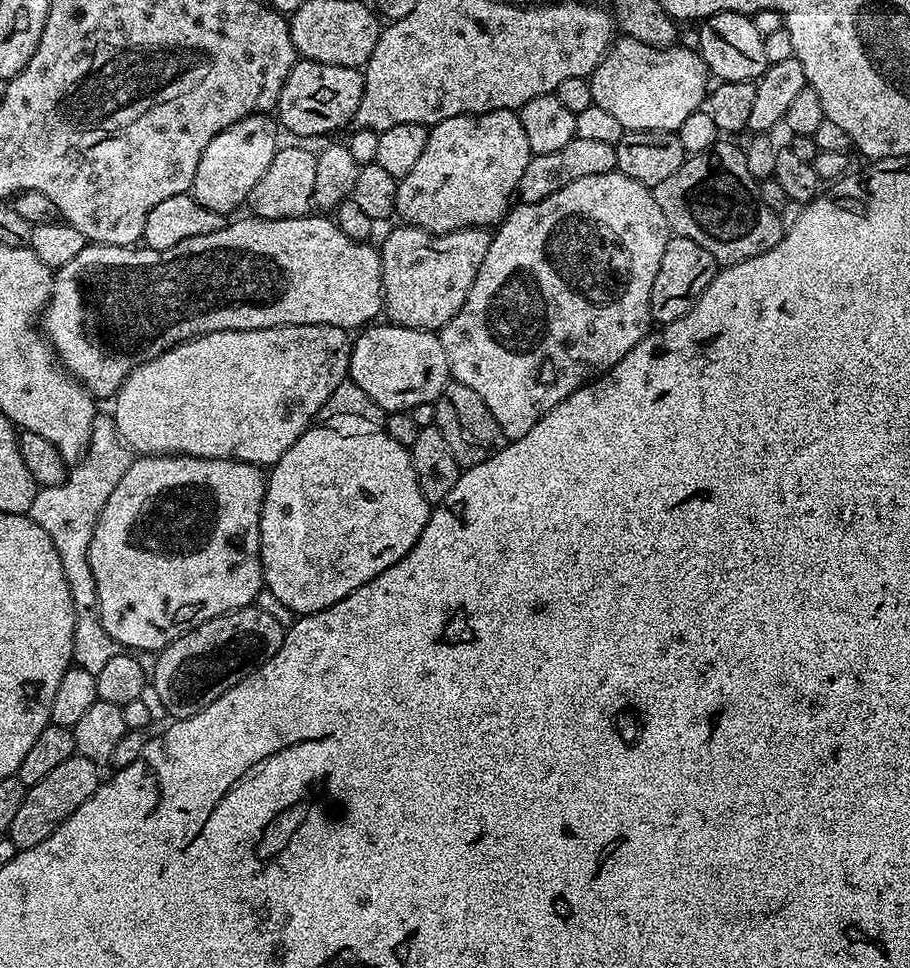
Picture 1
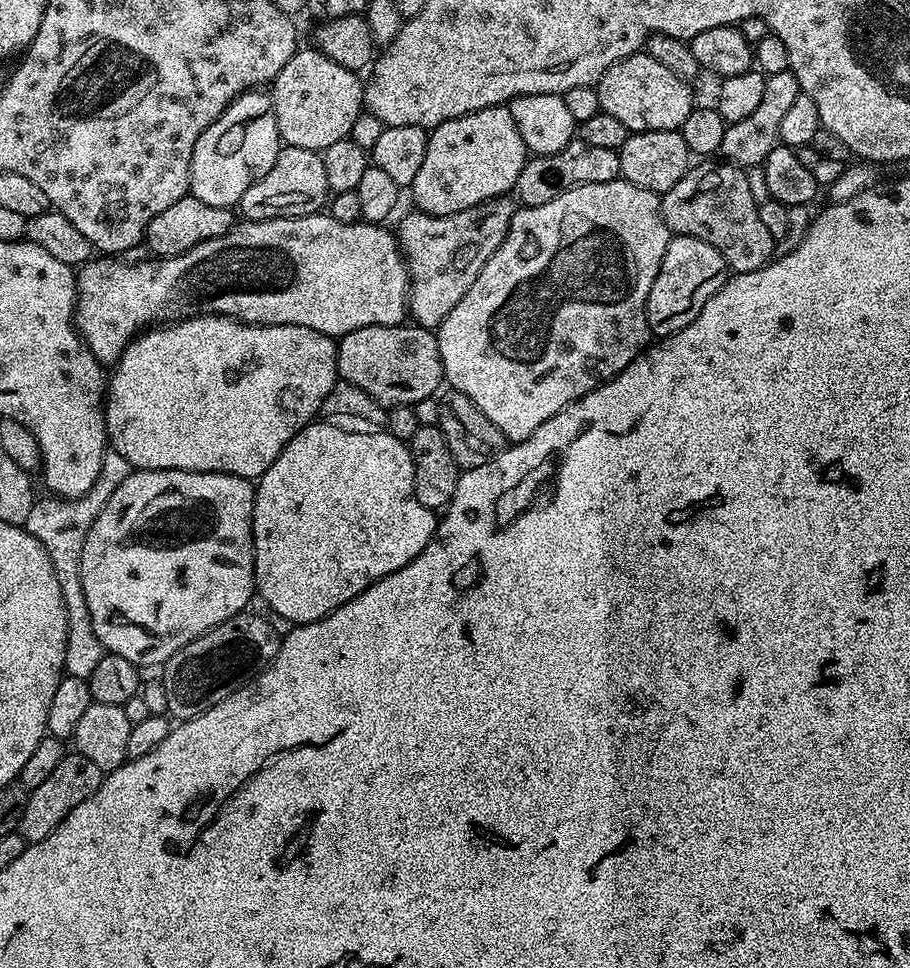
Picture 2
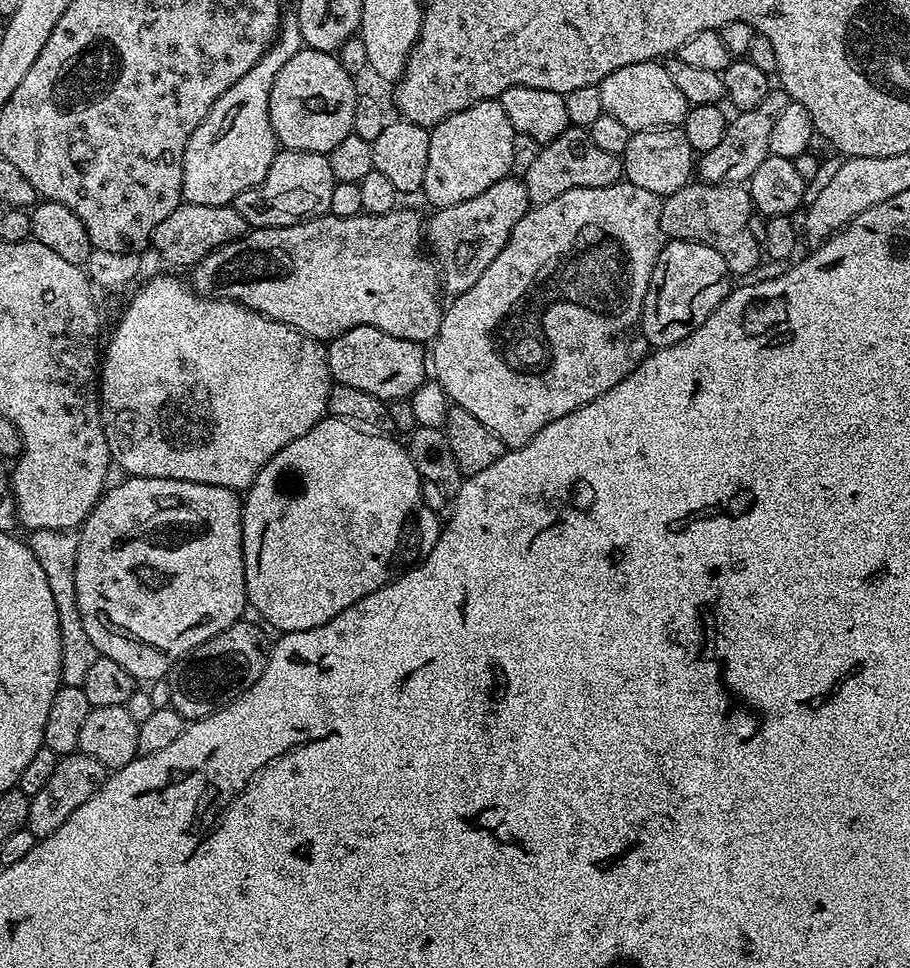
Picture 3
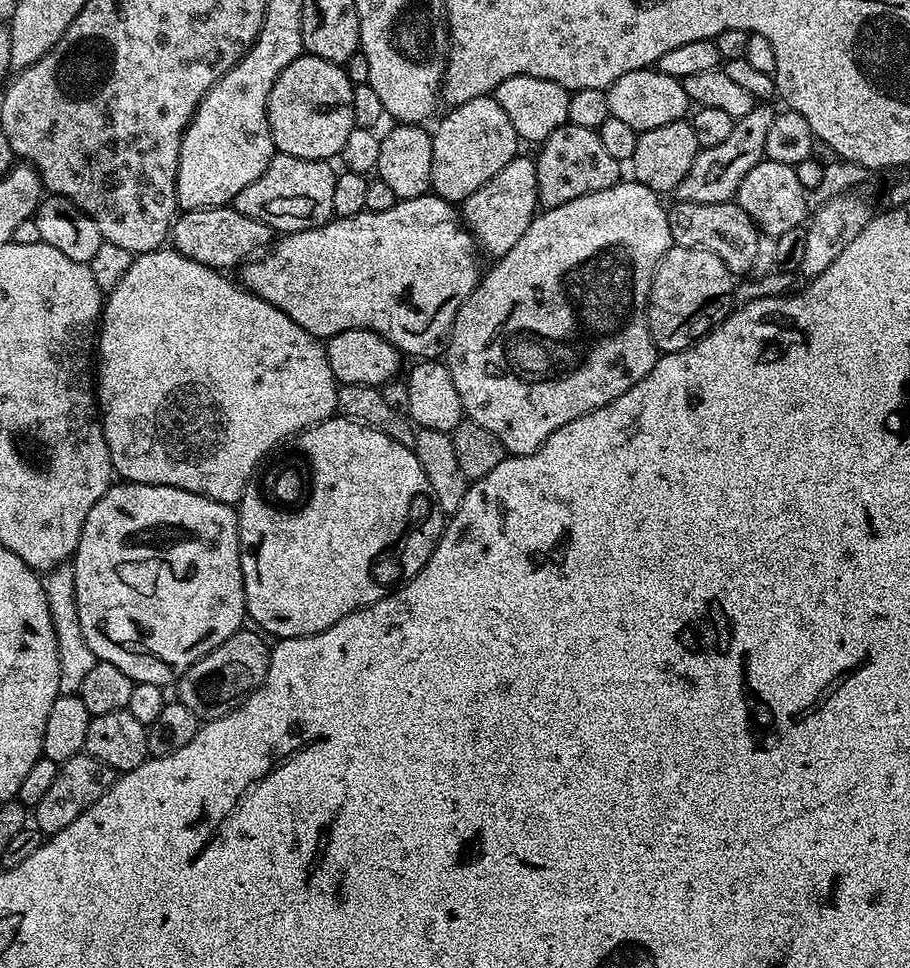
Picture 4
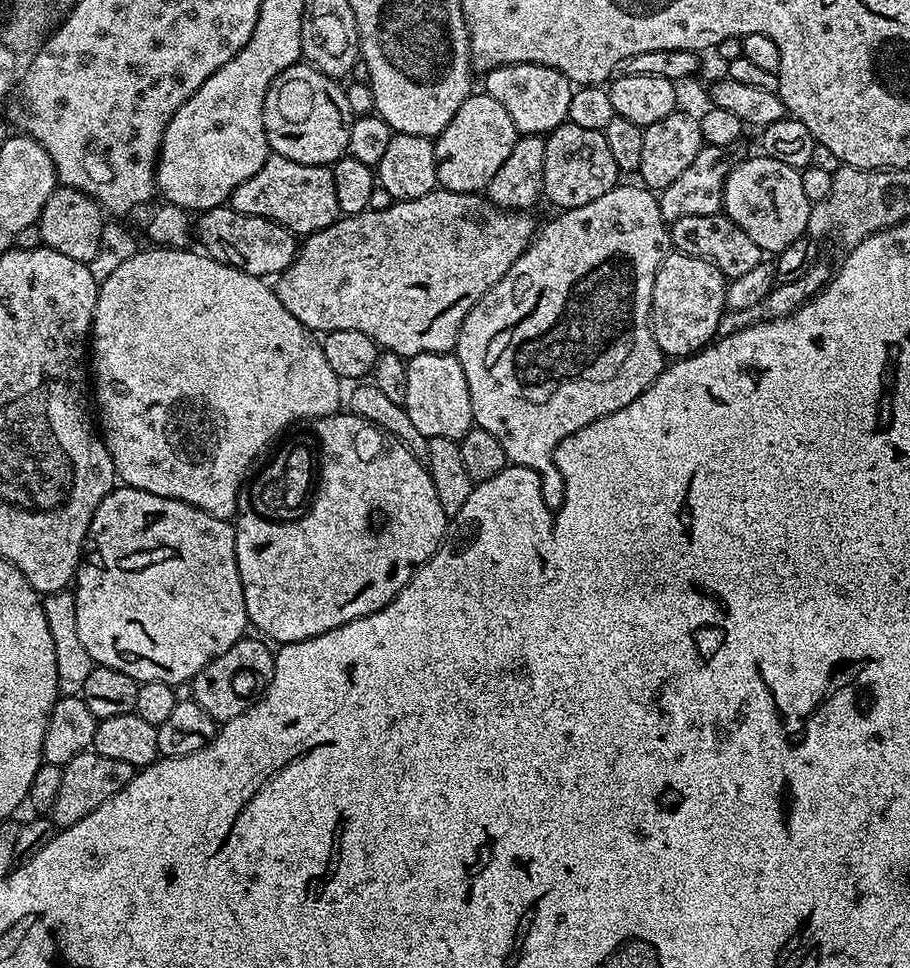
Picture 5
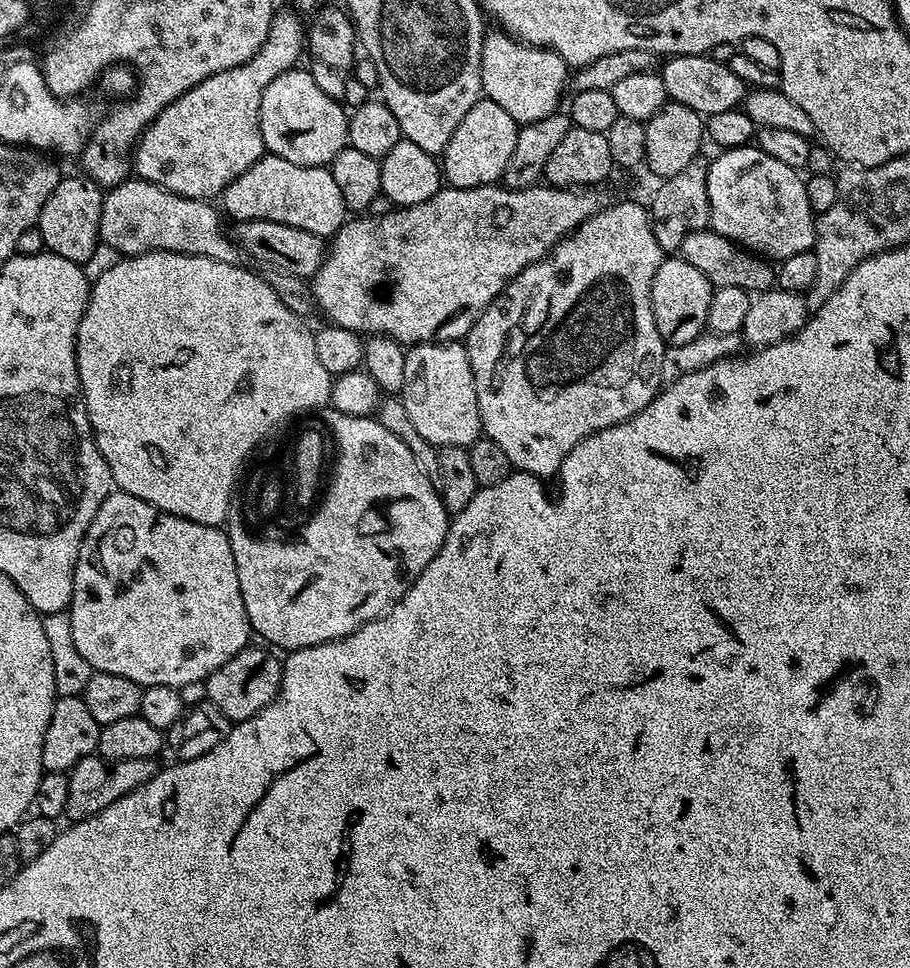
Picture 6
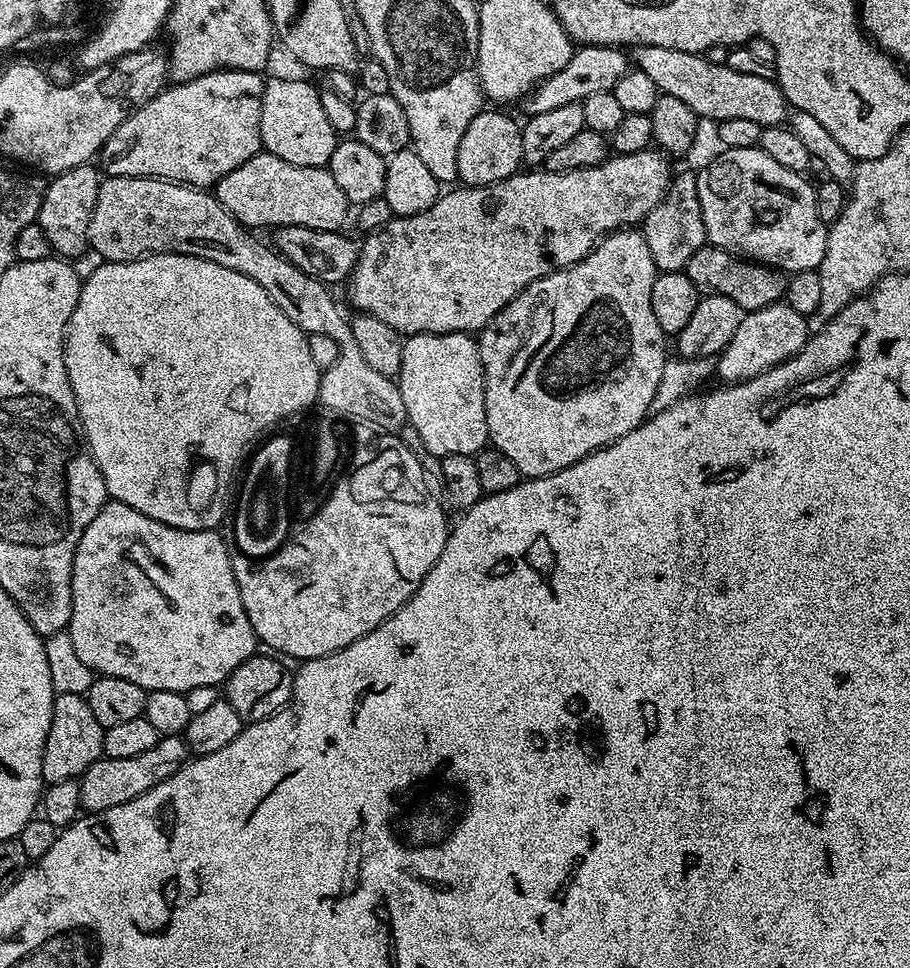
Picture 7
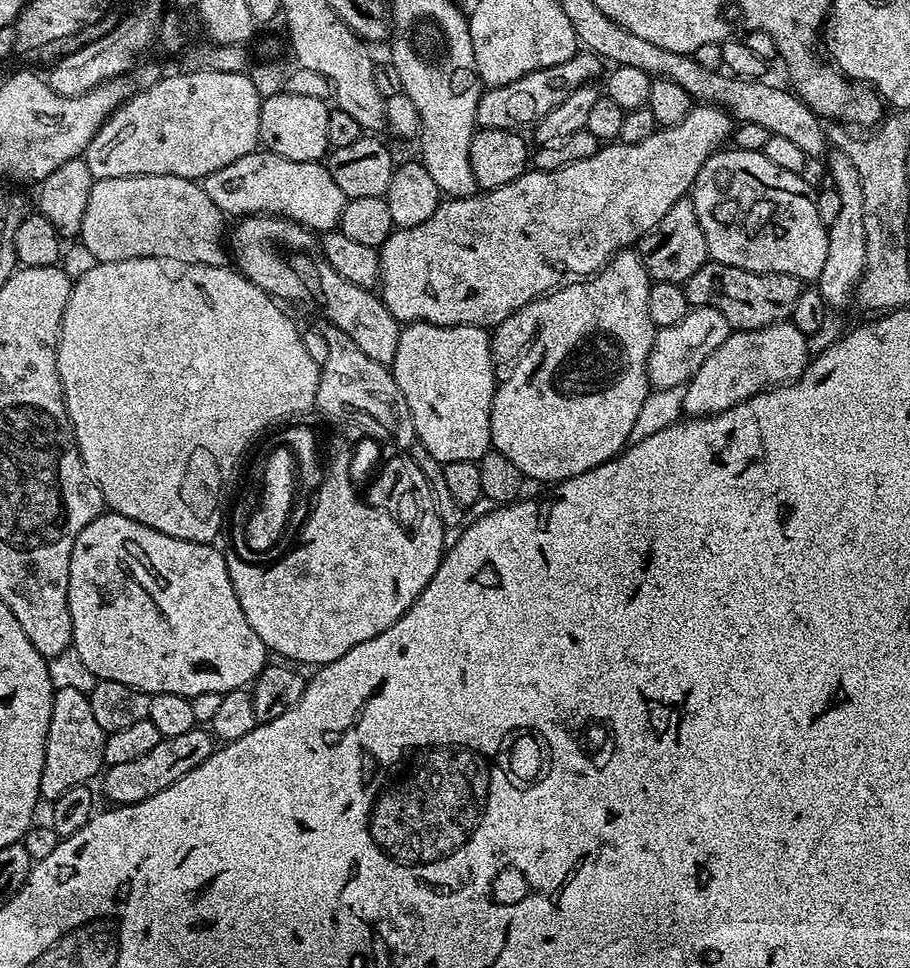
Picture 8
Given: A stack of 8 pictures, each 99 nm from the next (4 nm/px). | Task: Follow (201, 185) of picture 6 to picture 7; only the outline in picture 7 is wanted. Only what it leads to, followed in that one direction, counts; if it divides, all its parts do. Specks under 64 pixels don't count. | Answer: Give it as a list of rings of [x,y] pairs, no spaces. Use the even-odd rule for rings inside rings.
[[[217,70],[193,80],[173,83],[128,118],[103,145],[98,160],[108,176],[155,176],[158,180],[174,180],[194,188],[211,189],[230,170],[238,170],[242,162],[261,151],[260,111],[266,83],[260,72]]]

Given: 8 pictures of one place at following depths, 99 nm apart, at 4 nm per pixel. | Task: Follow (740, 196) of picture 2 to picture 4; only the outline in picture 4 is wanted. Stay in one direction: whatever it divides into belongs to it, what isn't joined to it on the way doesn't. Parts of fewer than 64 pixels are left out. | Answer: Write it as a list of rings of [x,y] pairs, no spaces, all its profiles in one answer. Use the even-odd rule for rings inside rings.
[[[676,202],[668,208],[668,221],[672,242],[678,248],[697,248],[718,254],[722,262],[740,278],[752,272],[754,258],[758,254],[758,238],[761,233],[756,223],[735,202]],[[674,205],[674,206],[673,206]],[[746,272],[746,273],[743,273]]]

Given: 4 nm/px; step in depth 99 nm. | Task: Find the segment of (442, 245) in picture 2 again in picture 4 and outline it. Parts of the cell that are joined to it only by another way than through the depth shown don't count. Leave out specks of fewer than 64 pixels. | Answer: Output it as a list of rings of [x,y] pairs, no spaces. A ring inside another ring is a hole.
[[[518,154],[506,162],[490,182],[474,190],[474,194],[462,202],[462,223],[471,232],[481,253],[489,252],[492,258],[499,258],[526,234],[526,226],[538,215],[539,203],[536,161],[531,155]]]

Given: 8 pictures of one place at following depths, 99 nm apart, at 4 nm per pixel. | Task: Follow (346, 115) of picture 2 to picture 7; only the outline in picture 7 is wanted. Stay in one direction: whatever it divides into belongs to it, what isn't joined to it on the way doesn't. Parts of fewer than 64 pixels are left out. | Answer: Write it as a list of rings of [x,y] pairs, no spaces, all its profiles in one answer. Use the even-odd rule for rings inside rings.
[[[271,80],[264,86],[260,111],[260,142],[263,151],[294,166],[322,168],[328,165],[338,134],[322,110],[320,92],[304,80]]]

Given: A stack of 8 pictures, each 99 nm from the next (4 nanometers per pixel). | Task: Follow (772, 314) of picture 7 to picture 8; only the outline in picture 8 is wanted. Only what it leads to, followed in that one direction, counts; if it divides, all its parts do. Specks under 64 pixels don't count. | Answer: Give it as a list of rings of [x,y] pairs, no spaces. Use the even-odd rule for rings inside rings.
[[[790,322],[745,332],[729,331],[726,342],[722,342],[722,346],[718,346],[702,366],[698,366],[688,381],[684,412],[692,418],[716,416],[746,398],[792,383],[804,373],[809,359],[807,336]]]

